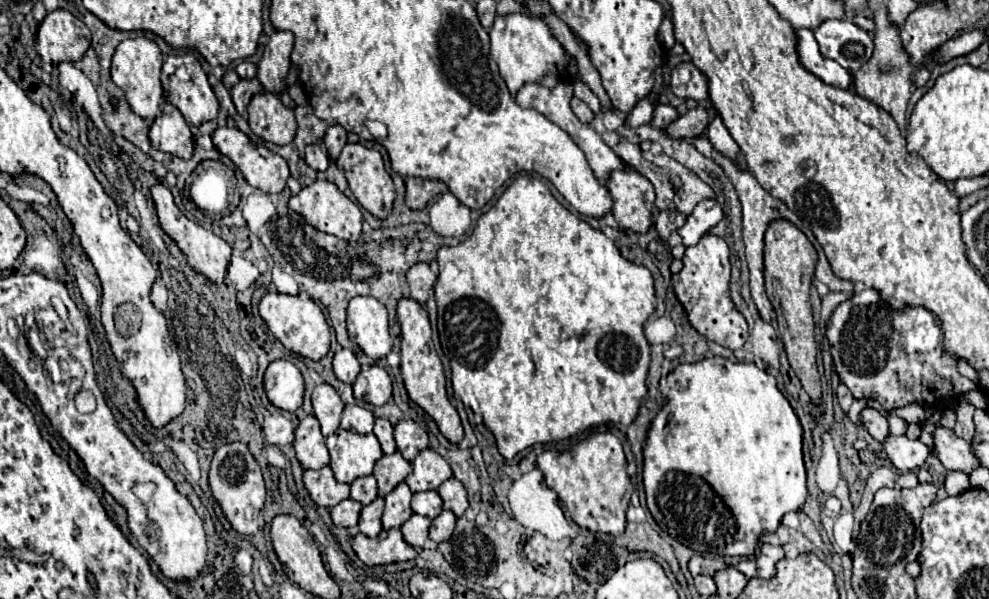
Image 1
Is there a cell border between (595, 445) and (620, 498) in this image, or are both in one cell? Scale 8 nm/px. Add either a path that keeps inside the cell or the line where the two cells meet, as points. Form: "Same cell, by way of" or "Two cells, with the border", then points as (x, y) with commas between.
Same cell, by way of (605, 474)

